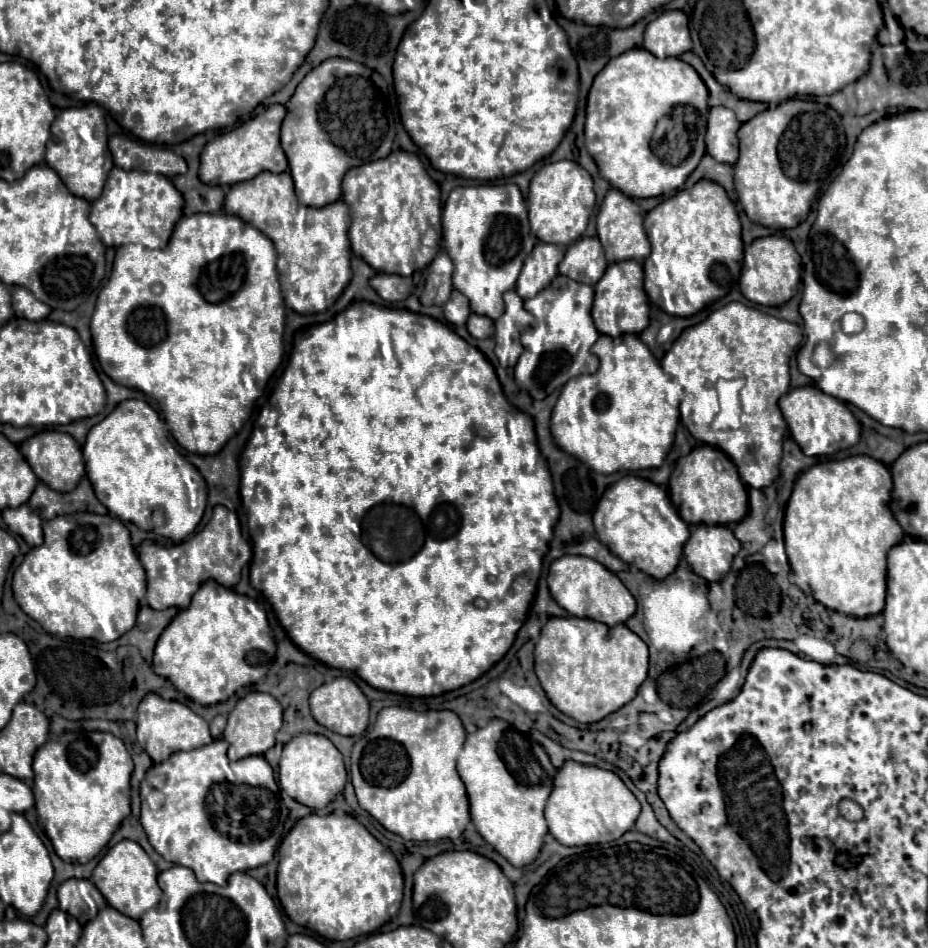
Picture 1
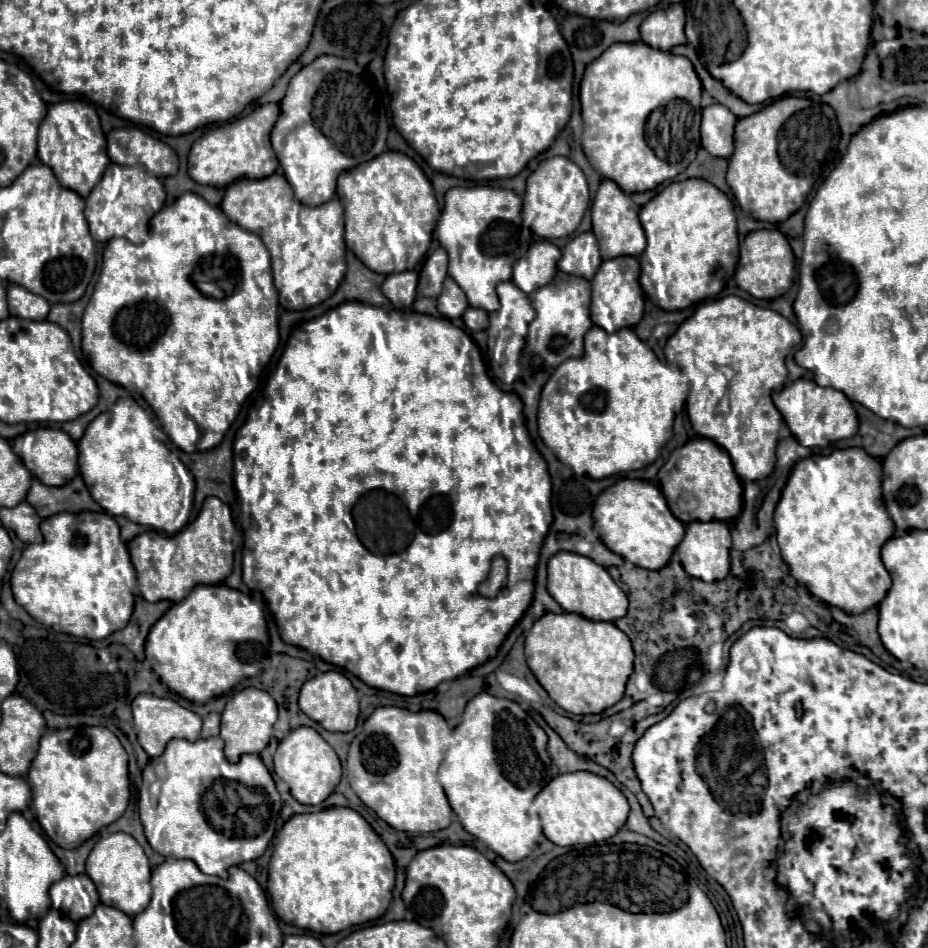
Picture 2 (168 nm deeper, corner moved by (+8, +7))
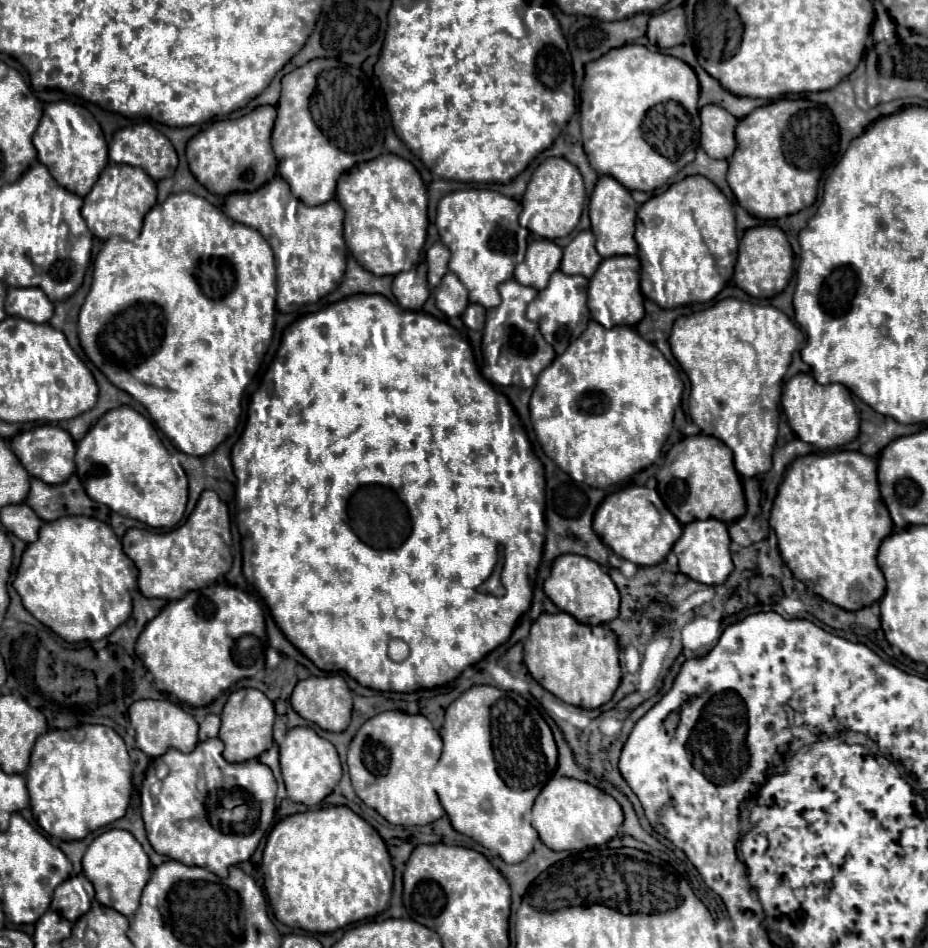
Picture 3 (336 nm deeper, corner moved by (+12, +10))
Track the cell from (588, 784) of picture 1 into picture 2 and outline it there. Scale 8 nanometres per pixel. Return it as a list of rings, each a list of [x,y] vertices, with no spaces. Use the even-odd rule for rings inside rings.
[[[571,772],[553,778],[535,798],[543,834],[557,846],[597,844],[617,834],[629,814],[627,798],[607,780],[591,772]]]

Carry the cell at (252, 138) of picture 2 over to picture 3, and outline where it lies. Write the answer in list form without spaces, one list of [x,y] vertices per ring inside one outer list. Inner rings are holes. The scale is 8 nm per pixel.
[[[271,105],[257,107],[239,119],[215,121],[187,143],[187,161],[191,173],[215,195],[235,191],[255,191],[277,173],[277,161],[271,149],[271,129],[277,111]]]

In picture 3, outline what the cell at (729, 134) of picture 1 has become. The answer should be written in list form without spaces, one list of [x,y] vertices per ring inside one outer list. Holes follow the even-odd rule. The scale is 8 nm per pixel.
[[[705,105],[701,109],[701,147],[705,149],[705,153],[713,159],[729,159],[735,151],[735,125],[737,125],[737,119],[727,113],[725,109],[721,109],[719,105]]]

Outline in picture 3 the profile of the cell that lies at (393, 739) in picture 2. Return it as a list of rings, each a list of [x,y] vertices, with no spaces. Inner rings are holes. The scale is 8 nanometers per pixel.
[[[383,711],[371,717],[349,745],[347,767],[357,797],[393,825],[413,827],[441,819],[445,809],[429,783],[429,773],[439,763],[441,749],[443,741],[425,715]]]

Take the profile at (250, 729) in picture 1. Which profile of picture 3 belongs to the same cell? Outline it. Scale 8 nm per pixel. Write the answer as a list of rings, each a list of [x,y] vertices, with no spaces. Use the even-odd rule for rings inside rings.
[[[259,689],[233,691],[223,707],[223,713],[221,713],[219,739],[225,743],[223,757],[231,763],[257,759],[259,753],[267,751],[273,745],[273,737],[271,737],[273,719],[275,719],[275,709],[265,693],[261,693]]]

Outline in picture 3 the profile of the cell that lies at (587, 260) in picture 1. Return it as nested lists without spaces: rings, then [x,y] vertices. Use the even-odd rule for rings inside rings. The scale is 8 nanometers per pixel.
[[[587,229],[577,233],[577,237],[563,249],[561,271],[569,275],[583,275],[589,279],[599,263],[601,263],[601,255],[595,249],[595,237]]]

